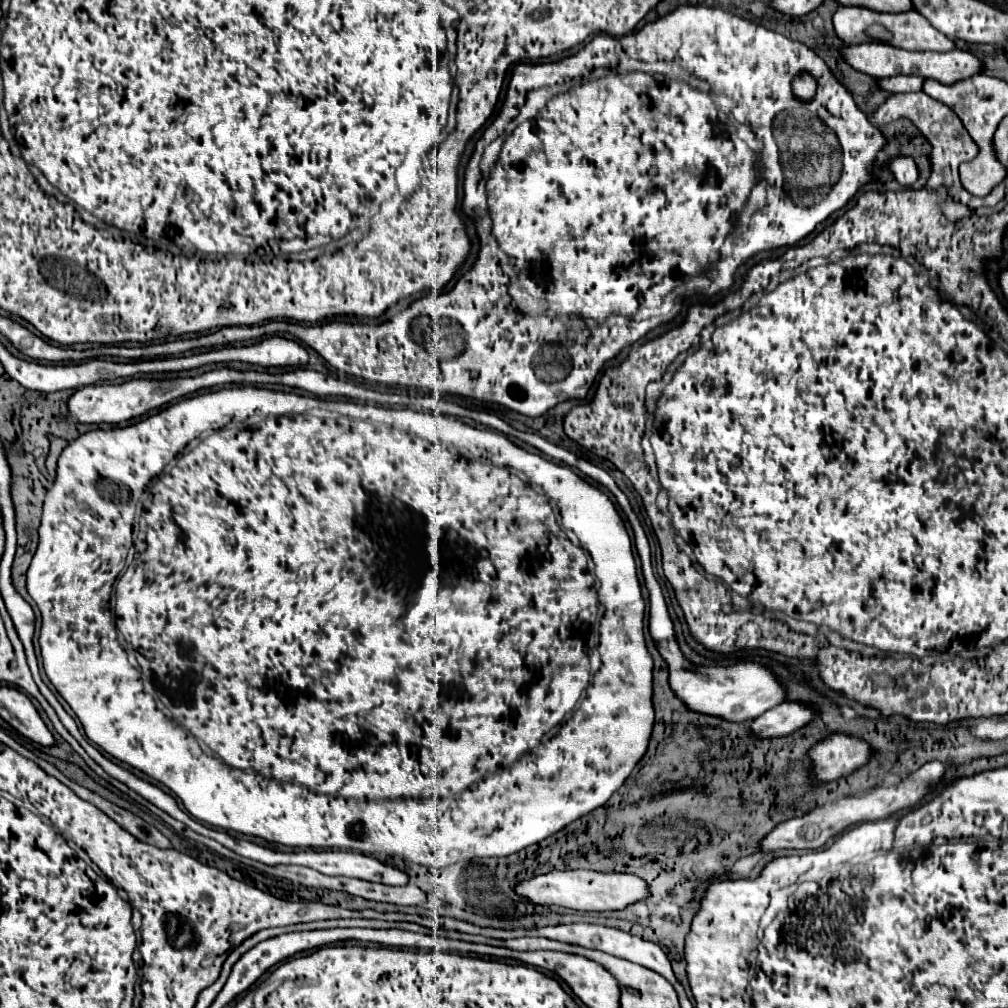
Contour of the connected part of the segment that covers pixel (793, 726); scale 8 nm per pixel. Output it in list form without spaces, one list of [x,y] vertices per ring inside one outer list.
[[[784,701],[776,705],[774,709],[766,711],[764,715],[750,721],[750,733],[756,739],[776,739],[786,737],[800,727],[804,727],[808,721],[814,719],[814,709],[804,703]]]

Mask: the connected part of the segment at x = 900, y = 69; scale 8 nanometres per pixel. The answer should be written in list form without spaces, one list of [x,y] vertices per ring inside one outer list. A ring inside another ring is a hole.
[[[862,43],[862,45],[848,45],[840,49],[842,59],[856,71],[866,73],[870,77],[892,77],[892,75],[922,75],[924,79],[936,79],[940,83],[952,83],[960,81],[964,77],[972,77],[982,71],[982,63],[976,55],[968,51],[948,51],[948,53],[930,53],[930,51],[904,51],[898,47],[892,47],[888,43]]]

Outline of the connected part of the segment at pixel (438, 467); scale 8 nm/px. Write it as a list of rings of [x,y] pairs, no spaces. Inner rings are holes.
[[[234,387],[234,389],[222,389],[222,391],[214,391],[214,393],[204,393],[204,395],[198,395],[198,397],[190,397],[190,399],[182,399],[182,401],[178,401],[178,403],[174,403],[174,405],[170,405],[170,407],[164,407],[164,409],[162,409],[162,411],[158,411],[158,413],[154,413],[154,415],[150,415],[150,417],[146,417],[146,419],[142,419],[142,421],[138,421],[138,423],[134,423],[134,425],[128,425],[128,427],[122,427],[122,429],[120,429],[120,427],[116,427],[116,429],[94,429],[94,431],[90,431],[90,433],[86,433],[86,435],[80,435],[80,437],[78,437],[78,439],[76,439],[76,441],[72,441],[72,443],[70,443],[70,445],[68,445],[68,447],[66,447],[66,449],[64,449],[64,451],[62,451],[62,455],[60,455],[60,459],[58,459],[58,475],[56,475],[56,481],[54,481],[54,485],[52,485],[52,489],[50,489],[50,491],[48,491],[48,495],[46,495],[46,501],[44,501],[44,513],[42,513],[42,525],[40,525],[40,529],[38,529],[38,533],[40,533],[40,543],[38,543],[38,549],[36,549],[36,555],[34,555],[34,559],[32,559],[32,565],[30,565],[30,569],[28,569],[28,581],[26,581],[26,589],[28,589],[28,595],[30,595],[30,597],[32,597],[32,599],[34,599],[34,603],[36,603],[36,605],[38,605],[38,609],[40,609],[40,615],[42,615],[42,631],[40,631],[40,647],[42,647],[42,659],[44,659],[44,671],[46,671],[46,675],[48,675],[48,679],[50,679],[50,683],[52,683],[52,685],[54,685],[54,687],[56,687],[56,691],[58,691],[58,693],[60,693],[60,695],[62,695],[62,699],[64,699],[64,701],[66,701],[66,703],[68,703],[68,705],[70,705],[70,707],[72,707],[72,711],[74,711],[74,713],[76,713],[76,717],[78,717],[78,719],[80,719],[80,723],[82,723],[82,727],[84,727],[84,733],[86,733],[86,737],[88,737],[88,739],[90,739],[90,741],[92,741],[92,743],[94,743],[94,745],[98,745],[98,747],[102,747],[102,749],[104,749],[104,751],[106,751],[106,753],[110,753],[110,755],[112,755],[112,757],[114,757],[114,759],[118,759],[118,761],[122,761],[122,763],[126,763],[126,765],[130,765],[130,767],[134,767],[134,769],[138,769],[138,771],[142,771],[142,773],[146,773],[146,775],[148,775],[148,777],[152,777],[152,779],[156,779],[156,781],[158,781],[158,783],[162,783],[162,785],[164,785],[164,787],[168,787],[168,789],[170,789],[170,791],[172,791],[172,793],[174,793],[174,795],[176,795],[176,797],[178,797],[178,799],[182,799],[182,803],[184,803],[184,807],[186,807],[186,811],[188,811],[188,813],[190,813],[190,815],[192,815],[192,817],[196,817],[196,819],[198,819],[198,821],[204,821],[204,823],[210,823],[210,825],[214,825],[214,827],[222,827],[222,829],[226,829],[226,831],[238,831],[238,833],[244,833],[244,835],[256,835],[256,837],[262,837],[262,839],[266,839],[266,841],[272,841],[272,843],[280,843],[280,845],[288,845],[288,847],[304,847],[304,849],[306,849],[306,847],[312,847],[312,849],[350,849],[350,851],[358,851],[358,853],[366,853],[366,855],[372,855],[372,856],[374,856],[374,857],[376,857],[376,858],[378,858],[378,860],[380,860],[380,861],[382,861],[382,860],[381,860],[381,858],[382,858],[382,859],[385,859],[385,857],[388,857],[388,856],[389,856],[389,857],[394,857],[394,856],[398,856],[398,857],[400,857],[400,858],[402,858],[402,859],[408,859],[408,861],[412,861],[412,863],[418,863],[418,865],[424,865],[424,867],[446,867],[446,865],[450,865],[450,863],[456,863],[456,861],[462,861],[462,859],[474,859],[474,857],[506,857],[506,855],[512,855],[512,853],[518,853],[518,851],[522,851],[522,849],[524,849],[524,847],[528,847],[528,845],[532,845],[532,843],[538,843],[538,841],[542,841],[542,839],[546,839],[546,837],[550,837],[550,835],[554,835],[554,833],[558,833],[558,831],[560,831],[560,829],[564,829],[564,827],[566,827],[566,825],[568,825],[568,823],[572,823],[572,821],[576,821],[576,819],[578,819],[578,817],[582,817],[582,815],[586,815],[586,813],[590,813],[590,811],[592,811],[592,809],[596,809],[596,807],[602,807],[602,805],[604,805],[604,803],[606,803],[606,801],[608,801],[608,799],[610,799],[610,795],[612,795],[612,793],[614,793],[614,791],[616,791],[616,789],[618,789],[618,787],[620,787],[620,785],[622,785],[622,783],[624,783],[624,781],[626,781],[626,779],[628,779],[628,775],[630,775],[630,773],[632,773],[632,769],[634,769],[634,765],[636,765],[636,763],[638,763],[638,761],[640,761],[640,759],[642,759],[642,755],[644,755],[644,753],[646,753],[646,747],[648,747],[648,739],[650,739],[650,733],[652,733],[652,725],[654,725],[654,707],[652,707],[652,657],[650,657],[650,653],[648,653],[648,649],[646,649],[646,641],[644,641],[644,633],[642,633],[642,627],[644,627],[644,623],[642,623],[642,621],[644,621],[644,599],[642,599],[642,591],[640,591],[640,583],[638,583],[638,575],[636,575],[636,563],[634,563],[634,557],[632,557],[632,543],[630,543],[630,537],[628,537],[628,531],[626,531],[626,527],[624,527],[624,521],[622,521],[622,519],[620,519],[620,515],[618,515],[618,511],[616,511],[616,507],[614,507],[614,505],[612,505],[612,501],[610,501],[610,499],[608,499],[608,495],[604,495],[604,493],[602,493],[602,491],[600,491],[600,489],[596,489],[596,487],[592,487],[592,485],[590,485],[590,483],[586,483],[586,481],[584,481],[584,479],[582,479],[582,477],[580,477],[580,475],[576,475],[576,473],[574,473],[574,471],[572,471],[572,469],[570,469],[570,467],[566,467],[566,465],[558,465],[558,463],[554,463],[554,461],[548,461],[548,459],[544,459],[544,457],[540,457],[540,455],[536,455],[536,453],[528,453],[528,451],[524,451],[524,449],[522,449],[522,447],[516,447],[516,445],[514,445],[514,443],[512,443],[512,441],[508,441],[508,439],[506,439],[506,437],[504,437],[504,435],[502,435],[502,433],[496,433],[496,431],[486,431],[486,429],[474,429],[474,427],[470,427],[470,425],[466,425],[466,423],[464,423],[464,421],[460,421],[460,419],[454,419],[454,417],[446,417],[446,415],[436,415],[436,413],[432,413],[432,411],[412,411],[412,409],[384,409],[384,407],[374,407],[374,405],[358,405],[358,403],[348,403],[348,401],[328,401],[328,411],[334,411],[334,413],[340,413],[340,417],[334,417],[334,419],[328,419],[328,417],[318,417],[318,415],[314,415],[314,413],[312,413],[312,409],[316,409],[316,401],[312,401],[312,397],[302,397],[302,395],[296,395],[296,393],[284,393],[284,391],[270,391],[270,389],[258,389],[258,387]],[[534,487],[542,487],[542,489],[544,489],[544,491],[542,491],[542,493],[538,493],[538,491],[536,491],[536,489],[534,489]],[[142,495],[144,495],[144,503],[142,503],[142,517],[140,517],[140,535],[138,535],[138,541],[136,541],[136,543],[134,543],[134,547],[136,547],[136,555],[134,555],[134,563],[132,563],[132,565],[130,565],[130,567],[128,567],[128,571],[126,571],[126,573],[124,573],[124,575],[122,575],[122,577],[120,577],[120,579],[118,579],[118,575],[120,575],[120,571],[122,571],[122,569],[124,569],[124,566],[125,566],[125,561],[126,561],[126,553],[128,553],[128,549],[130,549],[130,547],[131,547],[131,546],[132,546],[132,544],[133,544],[133,540],[132,540],[132,529],[134,529],[134,511],[136,511],[136,505],[138,505],[138,501],[140,501],[140,497],[142,497]],[[544,495],[546,495],[546,497],[548,497],[548,499],[552,499],[552,501],[554,501],[554,503],[556,503],[556,507],[558,507],[558,513],[560,513],[560,515],[562,515],[562,525],[564,525],[564,529],[570,529],[570,531],[574,531],[574,533],[576,533],[576,537],[578,537],[578,539],[580,539],[580,545],[584,545],[584,549],[582,549],[582,547],[576,547],[576,545],[572,545],[572,543],[570,543],[570,539],[568,539],[568,537],[566,537],[566,533],[564,533],[564,529],[562,529],[562,527],[560,527],[560,525],[558,525],[558,523],[556,523],[556,515],[554,515],[554,511],[552,511],[552,507],[550,507],[550,503],[548,503],[548,499],[546,499],[546,497],[544,497]],[[438,545],[440,545],[440,553],[444,553],[444,561],[448,561],[448,573],[450,573],[450,577],[448,577],[448,579],[450,579],[450,583],[442,583],[442,581],[440,581],[440,571],[442,571],[442,557],[440,557],[440,553],[438,553]],[[584,551],[586,551],[586,553],[588,553],[588,555],[590,555],[590,557],[592,557],[592,561],[594,561],[594,565],[596,565],[596,577],[598,577],[598,581],[600,581],[600,603],[602,603],[602,605],[604,605],[604,609],[605,609],[605,611],[604,611],[604,617],[602,617],[602,618],[601,618],[601,620],[600,620],[600,627],[599,627],[599,637],[600,637],[600,638],[599,638],[599,645],[598,645],[598,653],[600,653],[600,661],[602,661],[602,665],[600,665],[600,669],[598,669],[598,671],[596,671],[596,677],[594,677],[594,681],[592,681],[592,685],[588,685],[588,683],[590,683],[590,671],[588,671],[588,669],[590,669],[590,665],[588,665],[588,655],[586,655],[586,653],[584,653],[584,651],[582,651],[582,647],[584,647],[584,637],[586,637],[586,629],[590,629],[590,621],[592,621],[592,619],[596,619],[596,615],[597,615],[597,611],[598,611],[598,606],[599,606],[599,601],[598,601],[598,595],[596,595],[596,585],[594,585],[594,575],[592,575],[592,573],[590,573],[590,571],[588,571],[588,557],[586,557],[586,553],[584,553]],[[116,579],[118,579],[118,583],[116,583],[116,607],[114,607],[114,613],[116,613],[116,617],[114,617],[114,621],[116,621],[116,627],[114,627],[114,621],[112,621],[112,611],[110,611],[110,598],[111,598],[111,595],[112,595],[112,594],[111,594],[111,592],[113,592],[113,585],[114,585],[114,582],[115,582],[115,581],[116,581]],[[116,631],[118,631],[118,633],[122,633],[122,635],[124,635],[124,639],[126,639],[126,641],[128,641],[128,643],[132,643],[132,647],[134,647],[134,649],[136,649],[136,651],[138,651],[138,653],[140,653],[140,655],[142,655],[142,657],[144,657],[144,659],[142,659],[142,671],[146,671],[146,669],[150,669],[150,671],[152,671],[152,677],[154,677],[154,679],[156,679],[156,683],[158,683],[158,685],[160,685],[160,689],[162,689],[162,693],[164,693],[164,697],[166,697],[166,699],[164,699],[164,703],[172,703],[172,705],[174,705],[174,711],[178,711],[178,717],[176,717],[176,719],[175,719],[175,718],[173,718],[173,719],[168,719],[168,718],[169,718],[169,717],[168,717],[168,716],[167,716],[167,715],[165,715],[165,714],[164,714],[164,713],[162,713],[162,711],[158,711],[158,709],[156,709],[156,703],[154,703],[154,699],[152,699],[152,697],[150,697],[150,695],[148,695],[148,693],[146,693],[146,691],[144,691],[144,687],[142,687],[142,681],[140,681],[140,671],[134,671],[134,667],[132,667],[132,665],[130,665],[130,663],[128,663],[128,659],[126,659],[126,651],[124,651],[124,647],[122,647],[122,645],[120,645],[120,641],[118,641],[118,637],[116,637]],[[182,681],[190,681],[190,701],[188,701],[188,699],[182,699]],[[584,689],[586,689],[586,697],[584,697],[584,701],[582,701],[582,703],[580,703],[580,705],[578,705],[578,709],[576,709],[576,711],[574,711],[574,713],[572,713],[572,715],[570,715],[570,717],[568,717],[568,719],[564,719],[564,717],[566,717],[566,715],[568,715],[568,713],[570,713],[570,711],[572,711],[572,709],[574,709],[574,705],[576,705],[576,701],[578,701],[578,699],[580,699],[580,695],[582,695],[582,691],[584,691]]]

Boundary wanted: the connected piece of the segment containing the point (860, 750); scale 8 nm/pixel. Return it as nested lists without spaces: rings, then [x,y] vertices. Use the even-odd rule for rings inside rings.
[[[838,733],[814,745],[808,757],[814,765],[814,779],[834,781],[862,767],[870,753],[872,749],[866,741]]]

